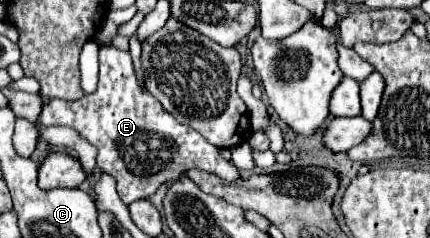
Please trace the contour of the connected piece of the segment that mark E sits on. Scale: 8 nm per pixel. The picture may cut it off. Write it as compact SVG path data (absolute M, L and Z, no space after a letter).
M101 46L99 50L99 86L93 94L85 94L75 102L47 100L43 102L39 120L37 150L51 152L51 144L41 138L41 128L69 126L91 146L97 148L97 166L101 172L111 174L117 180L117 192L125 204L133 200L149 198L159 184L179 178L187 168L199 168L211 172L227 182L241 180L239 170L231 160L221 156L221 150L209 144L199 132L179 124L169 112L163 110L153 94L141 88L135 66L129 52L113 46Z

